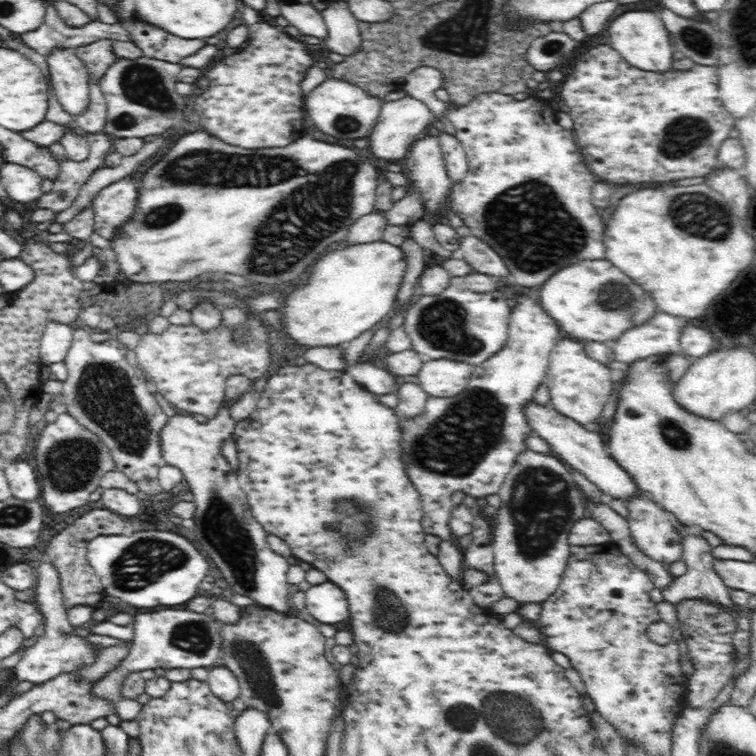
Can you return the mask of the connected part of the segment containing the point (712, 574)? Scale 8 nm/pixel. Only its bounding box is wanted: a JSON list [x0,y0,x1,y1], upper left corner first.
[660,532,743,612]

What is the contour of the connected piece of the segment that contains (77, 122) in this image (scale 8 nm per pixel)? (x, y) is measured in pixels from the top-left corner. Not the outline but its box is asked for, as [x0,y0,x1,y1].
[72,78,107,138]

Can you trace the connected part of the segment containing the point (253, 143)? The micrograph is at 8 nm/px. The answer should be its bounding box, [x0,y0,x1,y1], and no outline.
[193,24,312,148]

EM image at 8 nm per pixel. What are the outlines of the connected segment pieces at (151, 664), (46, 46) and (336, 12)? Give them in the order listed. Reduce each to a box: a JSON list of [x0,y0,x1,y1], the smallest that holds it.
[[93,608,223,720],[21,2,130,58],[324,2,362,56]]

